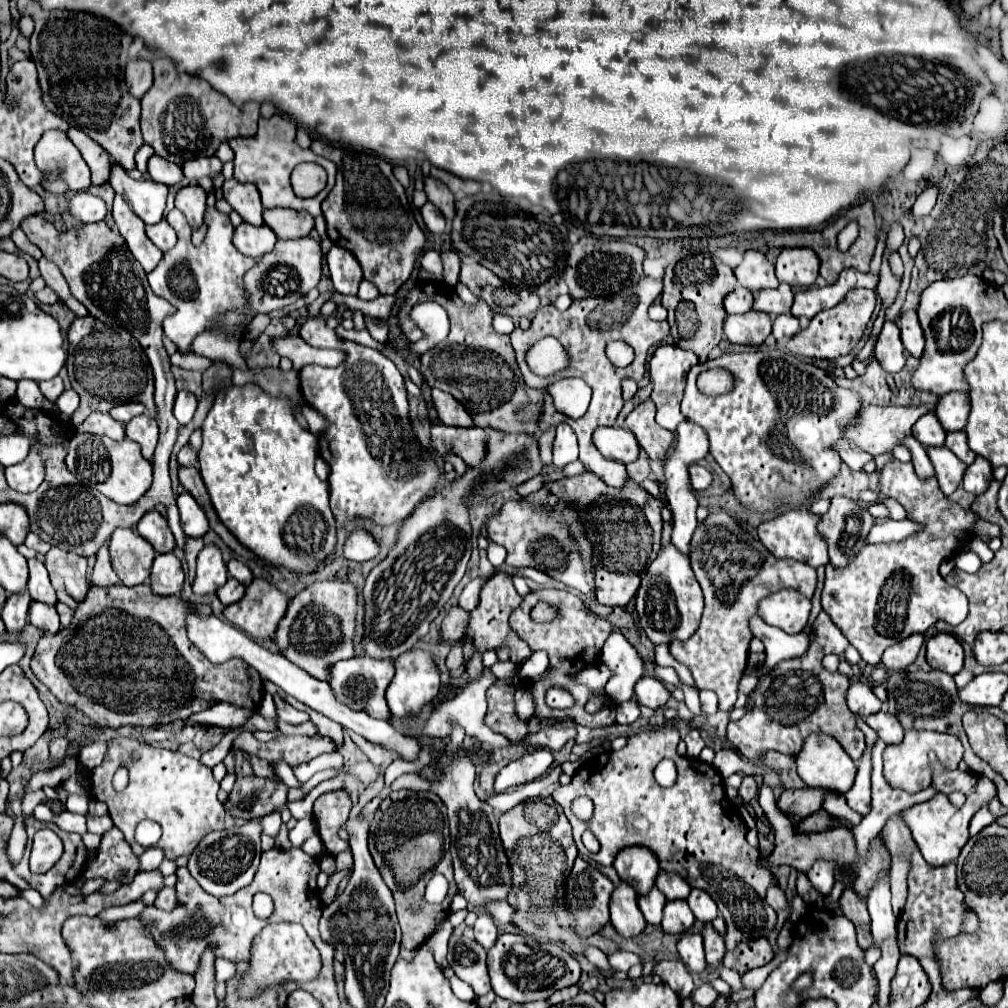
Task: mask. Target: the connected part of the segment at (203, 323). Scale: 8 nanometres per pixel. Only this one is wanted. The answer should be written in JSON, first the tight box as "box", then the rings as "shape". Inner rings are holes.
{"box":[148,207,254,353],"shape":[[[206,207],[204,223],[208,231],[198,247],[192,245],[192,229],[182,211],[172,209],[166,215],[166,221],[174,227],[178,241],[168,253],[164,253],[158,267],[148,273],[148,281],[156,295],[164,297],[176,307],[176,313],[164,321],[164,335],[180,347],[180,353],[186,353],[194,337],[212,327],[216,315],[238,309],[246,303],[244,291],[236,283],[240,283],[246,269],[254,267],[254,259],[238,253],[238,249],[232,245],[234,225],[230,223],[230,217],[220,213],[216,207]]]}

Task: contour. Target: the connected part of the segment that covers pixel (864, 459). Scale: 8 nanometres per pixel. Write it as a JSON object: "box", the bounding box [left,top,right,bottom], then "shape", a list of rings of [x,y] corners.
{"box":[836,439,872,471],"shape":[[[840,439],[840,441],[836,443],[836,449],[838,449],[838,453],[840,453],[842,461],[844,461],[850,469],[854,469],[854,471],[862,471],[862,467],[872,459],[872,455],[870,455],[870,453],[860,451],[858,447],[850,445],[850,443],[848,443],[848,441],[844,441],[844,439]]]}

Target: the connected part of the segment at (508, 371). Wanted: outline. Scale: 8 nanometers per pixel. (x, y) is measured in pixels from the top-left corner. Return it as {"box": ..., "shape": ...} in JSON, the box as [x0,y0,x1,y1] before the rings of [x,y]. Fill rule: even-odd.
{"box":[400,281,546,435],"shape":[[[440,281],[416,283],[416,287],[408,295],[408,301],[400,309],[400,331],[410,341],[418,341],[424,337],[418,325],[410,319],[410,311],[414,305],[426,303],[426,301],[434,301],[446,309],[448,319],[450,319],[450,333],[430,353],[426,353],[426,357],[422,357],[420,373],[424,375],[424,381],[430,387],[448,391],[454,399],[458,399],[466,407],[470,417],[474,419],[476,427],[498,429],[502,433],[536,435],[538,433],[536,423],[522,425],[516,421],[514,403],[532,401],[538,409],[542,409],[546,391],[532,389],[520,379],[520,369],[514,359],[510,337],[500,335],[492,329],[492,309],[484,301],[480,301],[478,305],[466,305],[458,297],[458,293],[450,289],[450,285],[446,283],[440,283]],[[496,395],[510,395],[510,397],[506,397],[504,401],[498,401],[498,407],[496,407]]]}

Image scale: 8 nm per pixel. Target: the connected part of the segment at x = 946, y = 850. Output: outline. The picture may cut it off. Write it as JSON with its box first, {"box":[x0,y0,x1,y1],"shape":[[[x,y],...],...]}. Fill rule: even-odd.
{"box":[902,777,996,867],"shape":[[[982,777],[982,779],[978,779],[978,783],[976,783],[976,791],[966,797],[966,803],[964,803],[960,809],[958,809],[956,805],[952,805],[950,799],[948,799],[946,795],[942,795],[942,793],[936,793],[936,795],[934,795],[930,801],[926,801],[926,803],[918,803],[918,805],[906,809],[906,811],[902,813],[902,817],[904,817],[906,825],[910,827],[912,839],[916,841],[916,845],[918,845],[920,853],[924,855],[924,859],[926,859],[930,865],[934,865],[934,867],[942,867],[942,865],[948,865],[948,863],[956,861],[956,857],[960,855],[962,847],[966,845],[966,841],[968,841],[968,837],[970,837],[970,835],[968,835],[968,823],[970,823],[972,815],[974,815],[984,803],[988,803],[994,795],[996,795],[996,785],[994,785],[990,779]]]}

